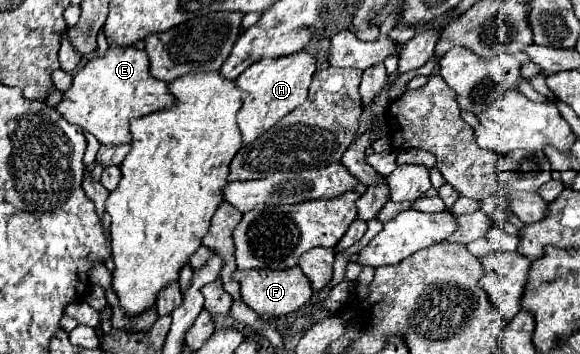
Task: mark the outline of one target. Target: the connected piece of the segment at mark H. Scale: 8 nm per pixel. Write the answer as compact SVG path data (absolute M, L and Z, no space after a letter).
M299 51L295 55L287 55L287 57L279 57L279 59L261 59L255 65L247 67L235 79L235 83L239 83L241 89L247 93L243 105L237 113L237 125L243 135L243 145L249 145L255 139L259 139L261 133L269 131L281 117L285 117L295 107L305 103L313 73L315 73L313 55L307 51Z

